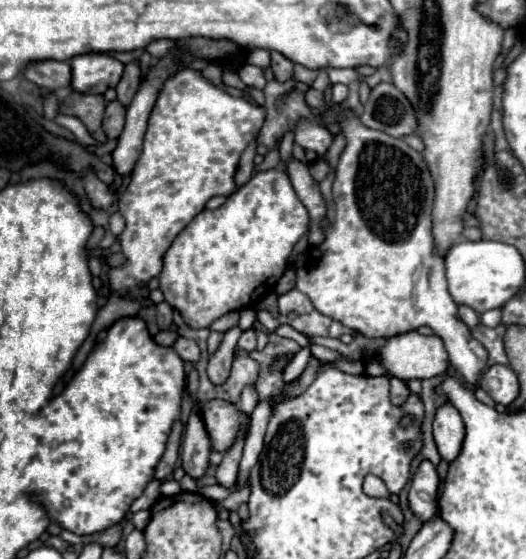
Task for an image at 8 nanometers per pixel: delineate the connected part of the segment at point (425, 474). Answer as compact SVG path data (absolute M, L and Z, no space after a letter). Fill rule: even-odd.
M424 459L418 471L414 473L412 487L410 487L410 507L422 521L428 521L438 511L438 505L436 505L438 485L440 481L438 481L436 467Z

